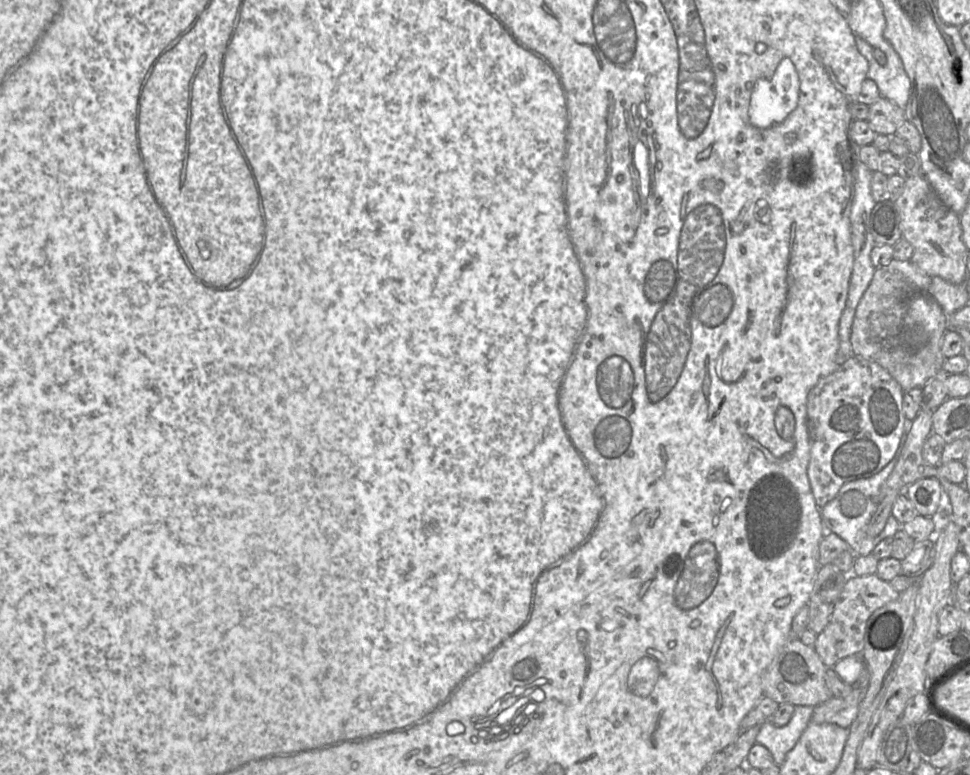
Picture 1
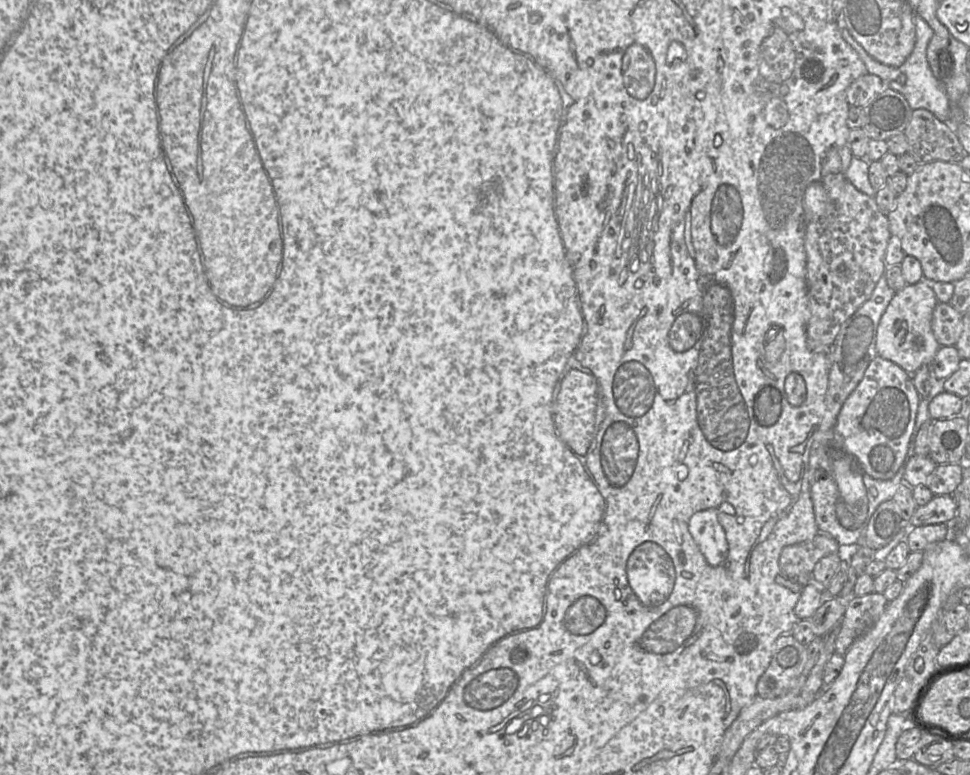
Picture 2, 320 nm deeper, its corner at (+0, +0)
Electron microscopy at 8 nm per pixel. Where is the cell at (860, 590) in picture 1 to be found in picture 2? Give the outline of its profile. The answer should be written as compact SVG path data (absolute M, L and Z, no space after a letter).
M877 592L851 598L840 621L835 653L845 655L852 643L876 623L887 604L886 597Z

